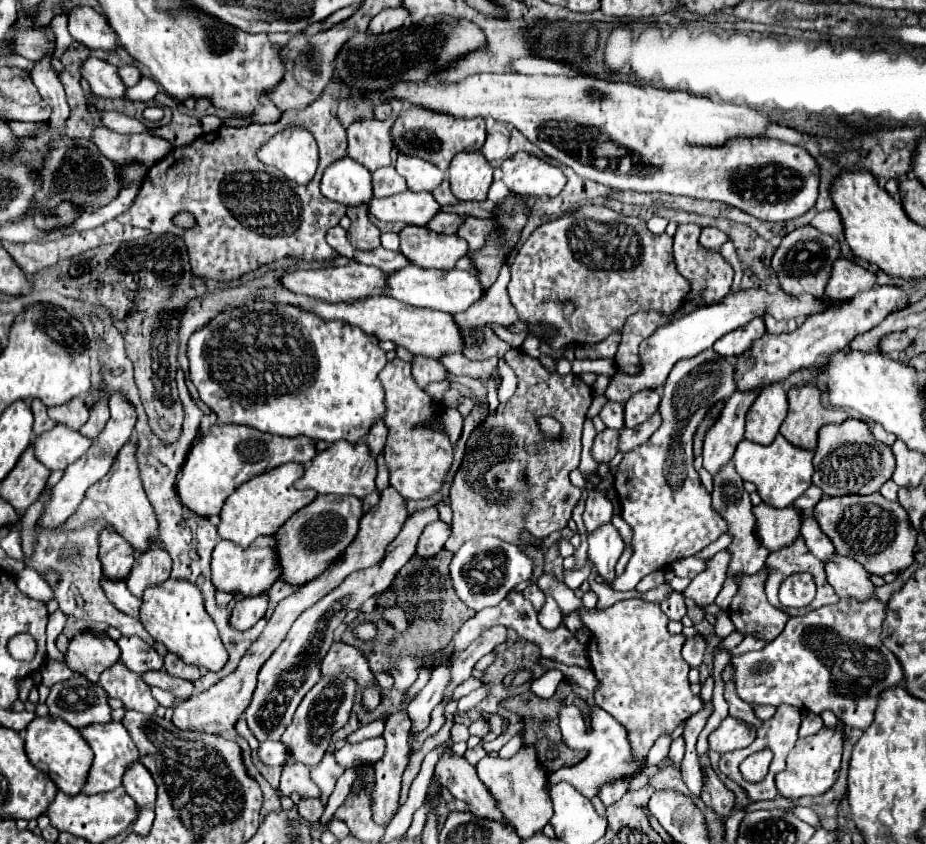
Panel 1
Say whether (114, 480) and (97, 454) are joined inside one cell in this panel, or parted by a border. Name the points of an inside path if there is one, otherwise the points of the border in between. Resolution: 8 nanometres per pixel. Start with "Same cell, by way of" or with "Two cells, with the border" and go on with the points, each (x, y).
Two cells, with the border (81, 502), (88, 488), (93, 486), (98, 480), (101, 480), (110, 471), (118, 452), (128, 442), (133, 440)

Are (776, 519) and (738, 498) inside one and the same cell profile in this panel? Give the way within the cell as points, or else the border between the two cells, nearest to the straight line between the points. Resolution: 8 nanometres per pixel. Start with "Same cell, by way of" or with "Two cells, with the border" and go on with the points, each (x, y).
Two cells, with the border (753, 507), (752, 513), (754, 513), (754, 516), (756, 517), (755, 533), (758, 535), (759, 541), (771, 553)

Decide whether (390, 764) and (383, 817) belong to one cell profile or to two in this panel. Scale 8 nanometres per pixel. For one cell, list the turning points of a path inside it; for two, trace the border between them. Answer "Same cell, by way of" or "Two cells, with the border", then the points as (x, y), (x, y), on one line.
Same cell, by way of (386, 783), (381, 808)

